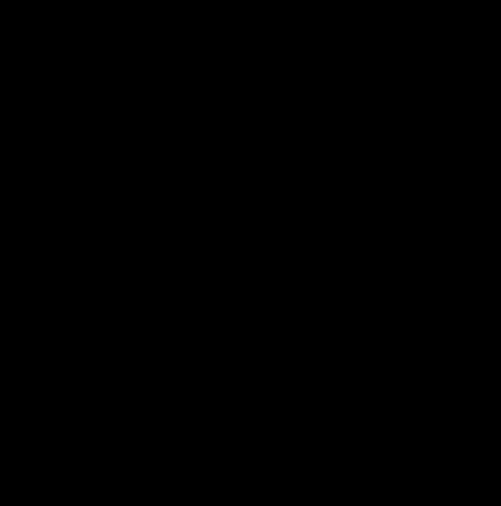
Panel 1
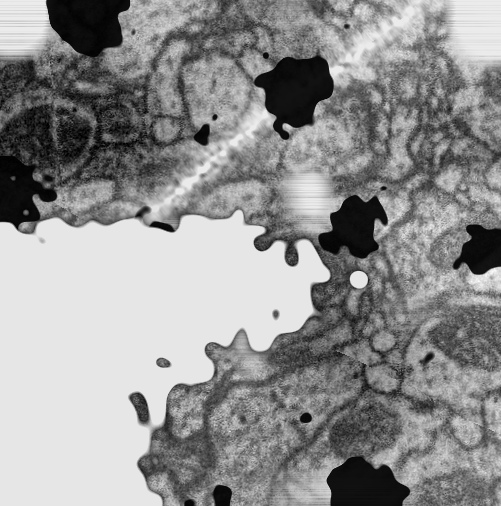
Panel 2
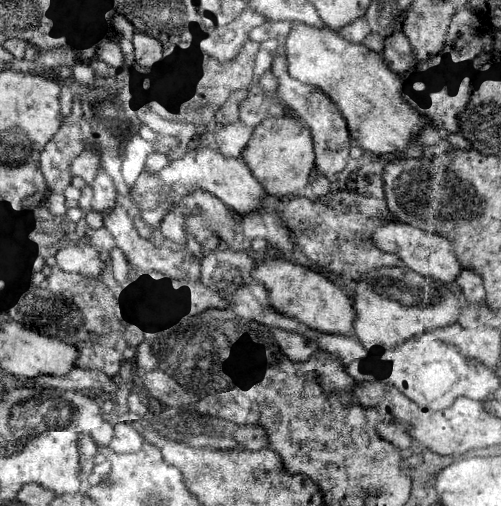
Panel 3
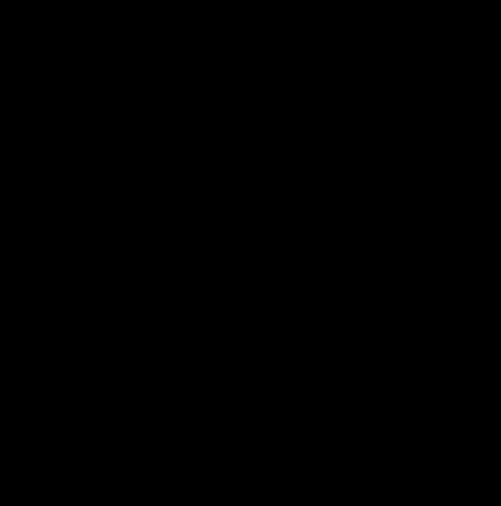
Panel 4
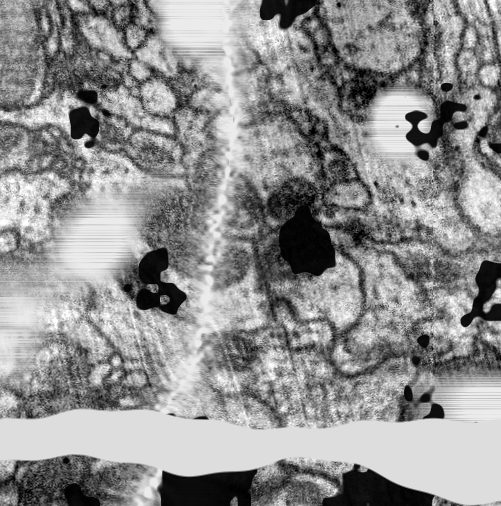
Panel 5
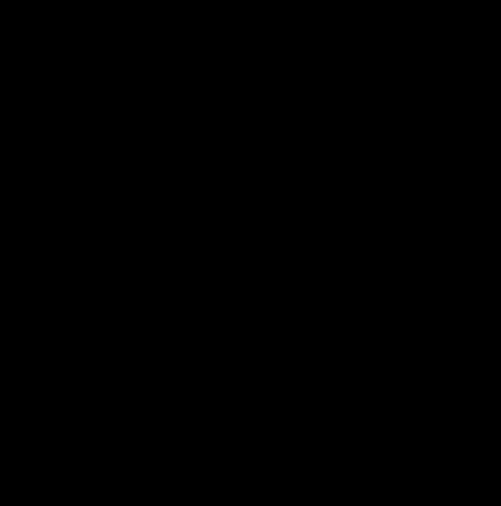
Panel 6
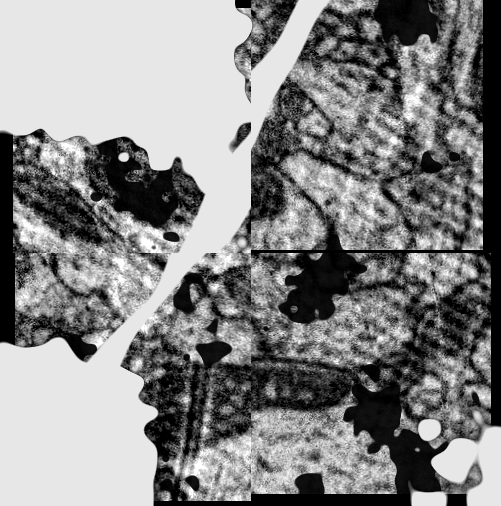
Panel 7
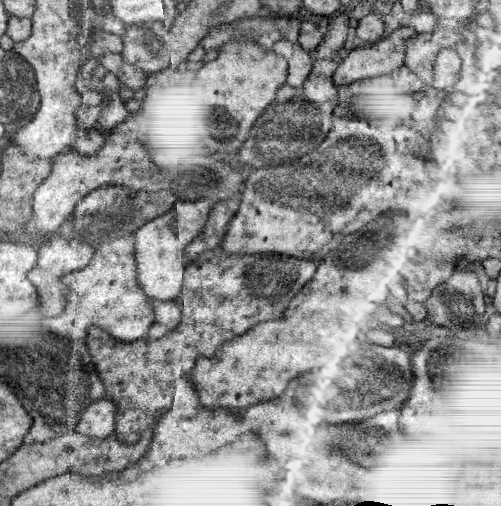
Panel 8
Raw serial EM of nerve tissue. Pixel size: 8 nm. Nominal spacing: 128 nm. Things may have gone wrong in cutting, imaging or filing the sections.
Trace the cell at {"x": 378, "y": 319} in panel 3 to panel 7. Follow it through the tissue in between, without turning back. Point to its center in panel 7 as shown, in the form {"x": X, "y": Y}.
{"x": 272, "y": 222}

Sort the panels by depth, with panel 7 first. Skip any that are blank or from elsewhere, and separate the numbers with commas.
7, 5, 8, 2, 3

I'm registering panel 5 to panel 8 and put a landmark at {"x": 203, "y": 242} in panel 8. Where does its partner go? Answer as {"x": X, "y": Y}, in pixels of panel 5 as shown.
{"x": 306, "y": 318}

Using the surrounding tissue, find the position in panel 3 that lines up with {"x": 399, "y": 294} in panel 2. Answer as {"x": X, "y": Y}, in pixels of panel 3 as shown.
{"x": 113, "y": 372}

